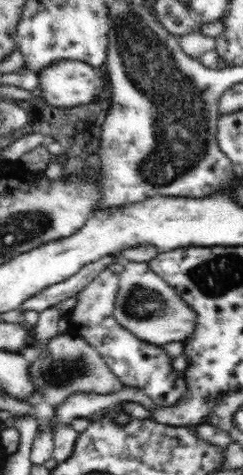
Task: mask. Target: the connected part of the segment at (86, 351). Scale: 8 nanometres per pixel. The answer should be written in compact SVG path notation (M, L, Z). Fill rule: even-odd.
M60 333L50 338L46 344L30 338L26 346L33 346L38 350L29 369L35 392L26 400L28 404L36 405L45 402L56 408L64 404L66 398L70 398L72 394L108 396L125 388L122 381L106 365L100 353L80 336Z

